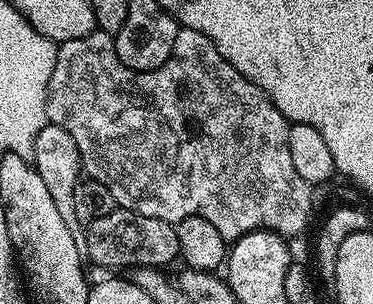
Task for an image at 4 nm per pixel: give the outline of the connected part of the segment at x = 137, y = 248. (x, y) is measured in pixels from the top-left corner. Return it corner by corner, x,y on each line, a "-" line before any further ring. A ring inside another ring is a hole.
116,207
102,218
91,220
86,225
85,234
86,246
83,250
86,259
105,268
165,268
180,257
180,242
177,241
173,224
165,222
164,219
137,215
127,208

